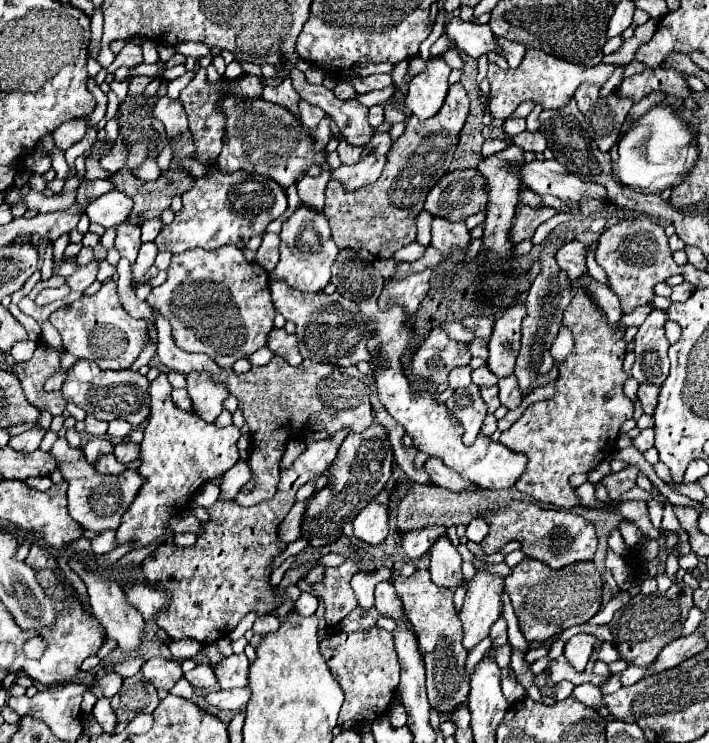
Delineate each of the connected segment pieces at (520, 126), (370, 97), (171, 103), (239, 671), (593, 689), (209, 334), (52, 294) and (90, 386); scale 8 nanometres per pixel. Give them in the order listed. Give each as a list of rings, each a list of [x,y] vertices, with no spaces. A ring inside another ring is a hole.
[[[507,118],[505,124],[503,124],[503,130],[505,130],[509,136],[521,134],[521,132],[525,130],[525,120],[523,120],[523,118]]]
[[[395,84],[383,90],[372,90],[365,94],[357,94],[356,100],[363,105],[371,108],[374,105],[383,104],[387,102],[395,92]]]
[[[167,96],[159,98],[159,102],[153,108],[153,116],[165,124],[167,138],[171,140],[187,132],[187,118],[185,118],[185,110],[181,110],[179,100],[169,100]]]
[[[231,654],[215,664],[215,676],[223,690],[247,686],[249,660],[245,654]]]
[[[581,684],[581,686],[577,686],[575,690],[573,690],[573,696],[579,700],[579,702],[583,702],[583,704],[587,704],[589,708],[601,708],[603,706],[603,700],[601,700],[601,690],[597,688],[597,686],[593,686],[593,684]]]
[[[237,246],[211,252],[193,248],[173,256],[165,284],[151,290],[147,304],[169,318],[177,346],[209,354],[221,368],[231,368],[239,358],[263,348],[277,312],[269,294],[269,274],[257,262],[247,262]]]
[[[59,286],[59,288],[45,288],[45,290],[41,290],[39,292],[39,296],[37,296],[37,300],[35,300],[35,304],[37,306],[45,306],[45,304],[51,304],[51,302],[55,302],[55,300],[65,300],[67,296],[69,296],[69,286]]]
[[[79,360],[67,370],[67,380],[61,392],[67,402],[81,406],[85,412],[105,422],[127,420],[129,424],[139,426],[149,418],[151,412],[149,380],[133,370],[101,370],[95,362]]]

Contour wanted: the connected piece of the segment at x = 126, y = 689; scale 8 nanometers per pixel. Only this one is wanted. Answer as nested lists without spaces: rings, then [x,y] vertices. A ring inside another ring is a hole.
[[[141,674],[123,680],[121,690],[111,698],[119,722],[131,722],[139,714],[151,714],[157,706],[157,690],[143,680]]]

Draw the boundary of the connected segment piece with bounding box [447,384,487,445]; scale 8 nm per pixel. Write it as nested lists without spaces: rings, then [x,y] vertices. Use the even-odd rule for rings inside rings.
[[[475,384],[467,388],[459,388],[453,392],[453,396],[447,400],[449,412],[463,424],[465,436],[463,442],[471,445],[483,424],[483,418],[487,416],[487,404],[483,402],[479,388]]]

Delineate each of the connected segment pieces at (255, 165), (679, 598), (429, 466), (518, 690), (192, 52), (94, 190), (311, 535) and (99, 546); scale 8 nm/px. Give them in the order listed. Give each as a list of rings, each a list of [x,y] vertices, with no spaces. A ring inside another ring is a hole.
[[[225,98],[221,102],[221,110],[227,116],[227,132],[223,150],[215,162],[225,172],[233,170],[249,170],[263,174],[267,178],[277,180],[283,188],[299,182],[311,164],[323,164],[327,152],[317,152],[313,146],[311,132],[301,126],[301,122],[283,106],[265,102],[261,98],[253,102],[237,102],[233,98]]]
[[[683,582],[673,584],[667,592],[657,591],[653,594],[641,592],[633,596],[631,602],[617,610],[613,620],[609,622],[609,630],[615,636],[615,648],[619,650],[621,658],[631,662],[633,666],[649,666],[659,656],[663,646],[681,634],[683,622],[693,606],[693,590]]]
[[[429,458],[427,464],[425,464],[425,470],[427,474],[431,476],[431,480],[437,484],[437,486],[443,486],[443,488],[449,488],[451,492],[463,492],[463,490],[479,490],[473,482],[461,478],[455,470],[447,468],[439,458]]]
[[[505,678],[501,684],[501,689],[505,700],[507,700],[509,704],[515,704],[515,702],[523,700],[523,696],[525,696],[523,686],[521,686],[519,682],[515,682],[513,678]]]
[[[185,42],[176,46],[177,52],[185,55],[186,57],[192,56],[199,59],[202,56],[211,55],[210,48],[203,43]]]
[[[96,180],[81,182],[77,189],[76,202],[82,206],[96,199],[100,195],[109,192],[114,185],[108,180]]]
[[[373,422],[361,434],[353,432],[343,440],[329,470],[329,486],[315,492],[315,496],[309,500],[303,520],[303,538],[307,538],[311,546],[325,546],[341,538],[343,524],[353,520],[359,510],[385,488],[393,466],[393,450],[389,444],[389,434],[379,422]]]
[[[105,530],[105,532],[97,534],[97,536],[91,540],[91,546],[93,546],[93,552],[95,552],[95,554],[107,554],[107,552],[111,552],[111,550],[117,546],[115,530]]]

